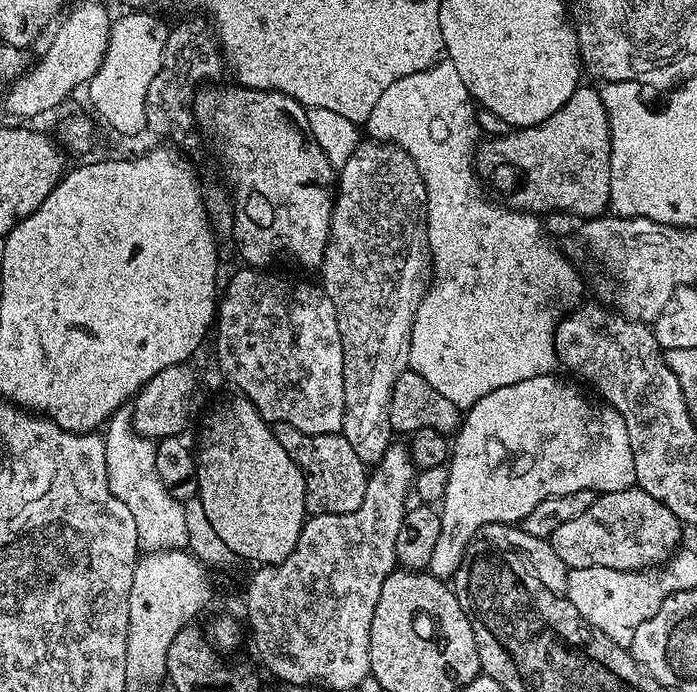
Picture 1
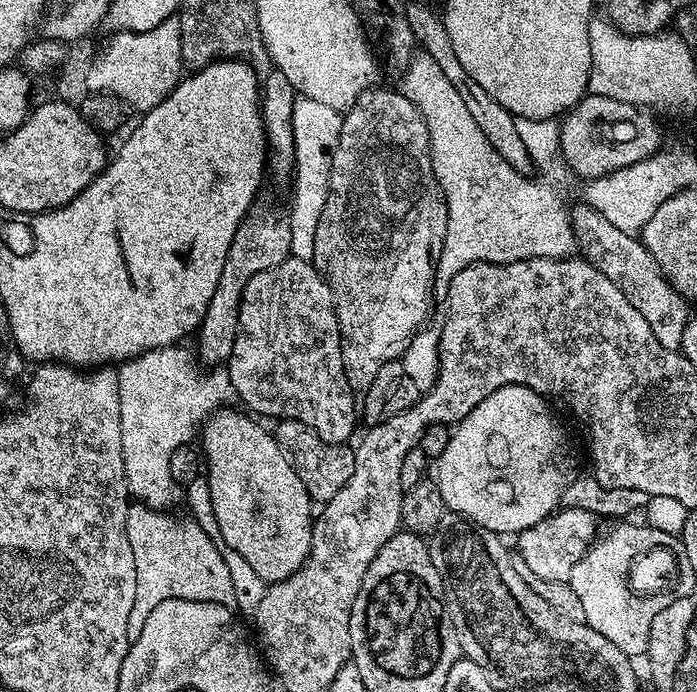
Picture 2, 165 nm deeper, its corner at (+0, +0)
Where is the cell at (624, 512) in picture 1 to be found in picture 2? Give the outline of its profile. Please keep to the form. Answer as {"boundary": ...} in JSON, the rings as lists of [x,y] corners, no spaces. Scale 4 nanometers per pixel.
{"boundary":[[[560,508],[551,516],[542,518],[542,522],[519,533],[521,556],[519,559],[522,564],[524,559],[523,567],[525,569],[528,567],[535,578],[571,581],[574,566],[588,553],[588,549],[597,539],[596,524],[598,524],[597,517],[590,515],[586,510],[573,508]]]}

